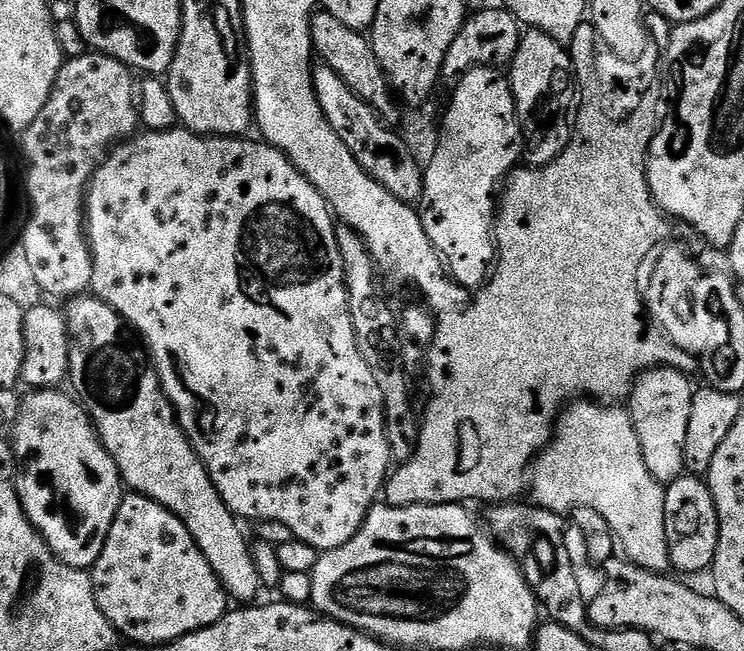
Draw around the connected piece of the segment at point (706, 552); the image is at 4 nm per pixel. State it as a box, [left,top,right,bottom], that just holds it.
[664,474,718,573]

